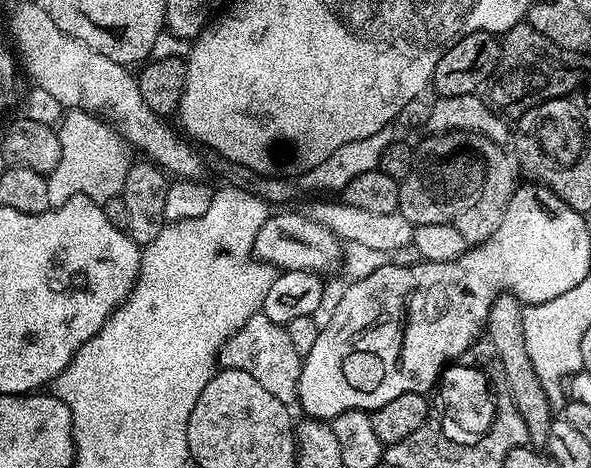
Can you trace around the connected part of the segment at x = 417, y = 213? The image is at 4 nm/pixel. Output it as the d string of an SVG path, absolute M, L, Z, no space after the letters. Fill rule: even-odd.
M444 132L441 134L427 135L427 140L422 145L417 145L414 153L414 171L408 173L406 177L400 181L398 186L398 210L397 212L404 216L410 224L417 226L433 226L435 224L443 224L444 226L455 227L466 239L467 245L481 246L489 241L490 236L496 234L498 227L504 222L504 214L508 210L508 206L514 200L516 191L516 183L514 184L514 168L516 172L516 164L506 153L507 149L503 145L492 142L483 136L477 136L474 132Z

